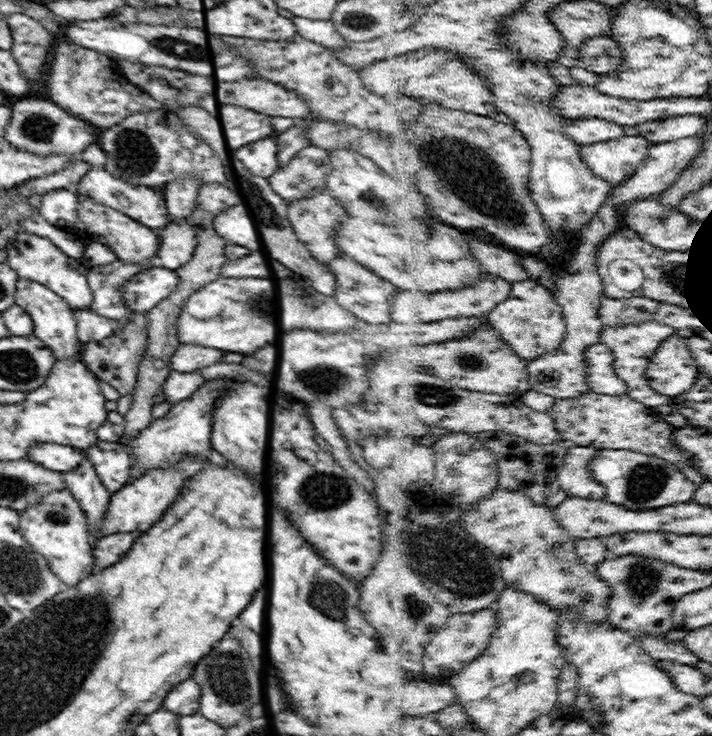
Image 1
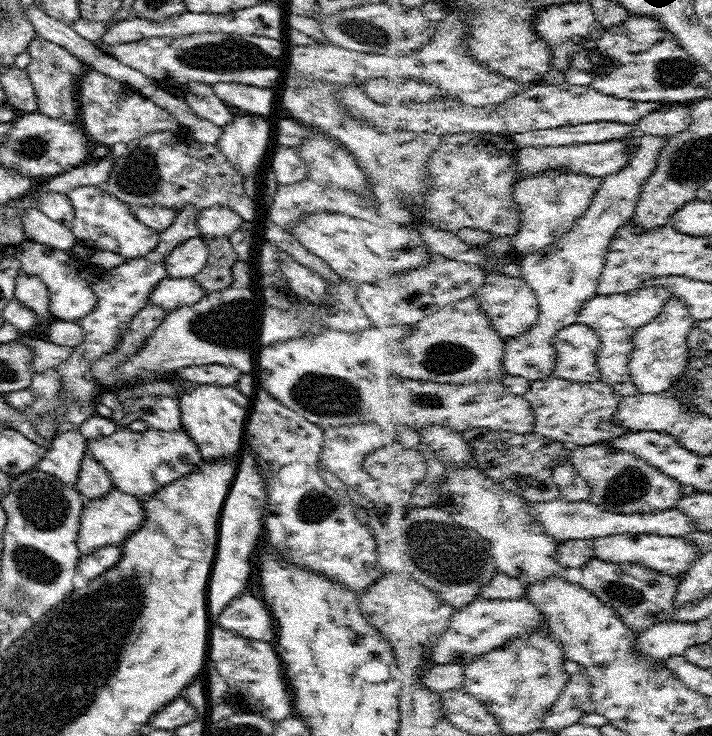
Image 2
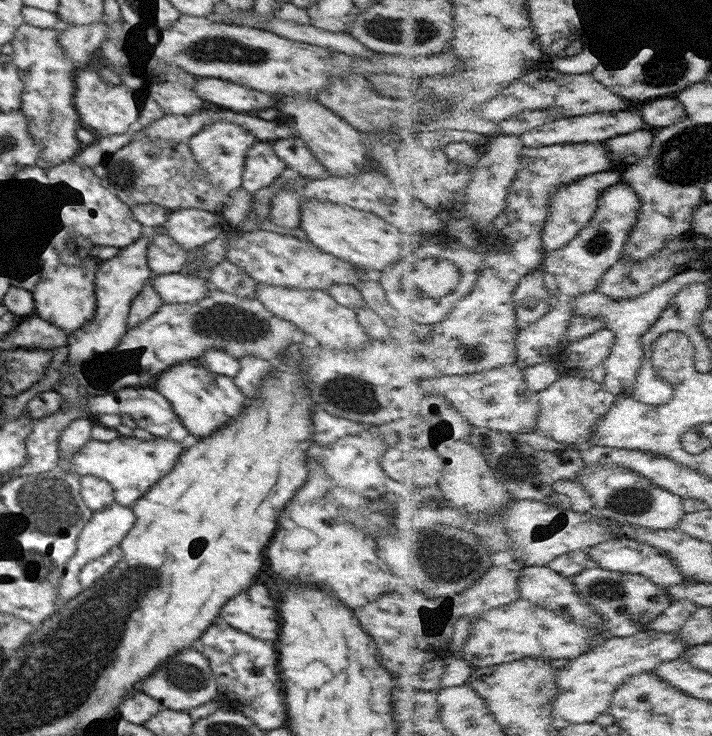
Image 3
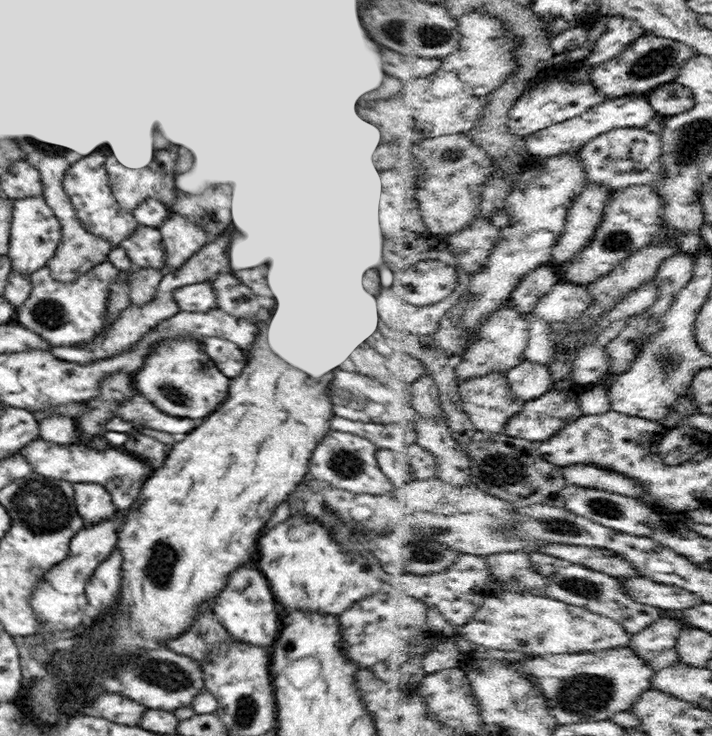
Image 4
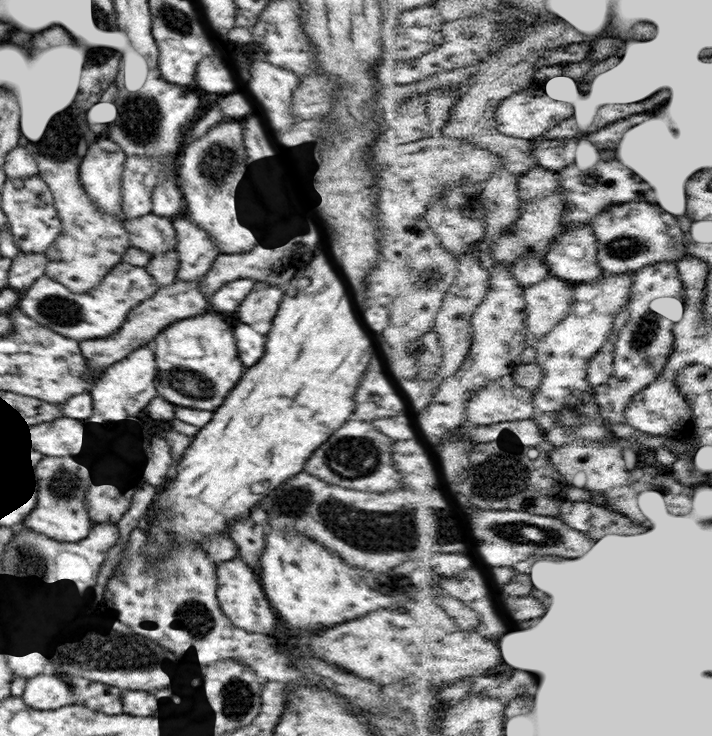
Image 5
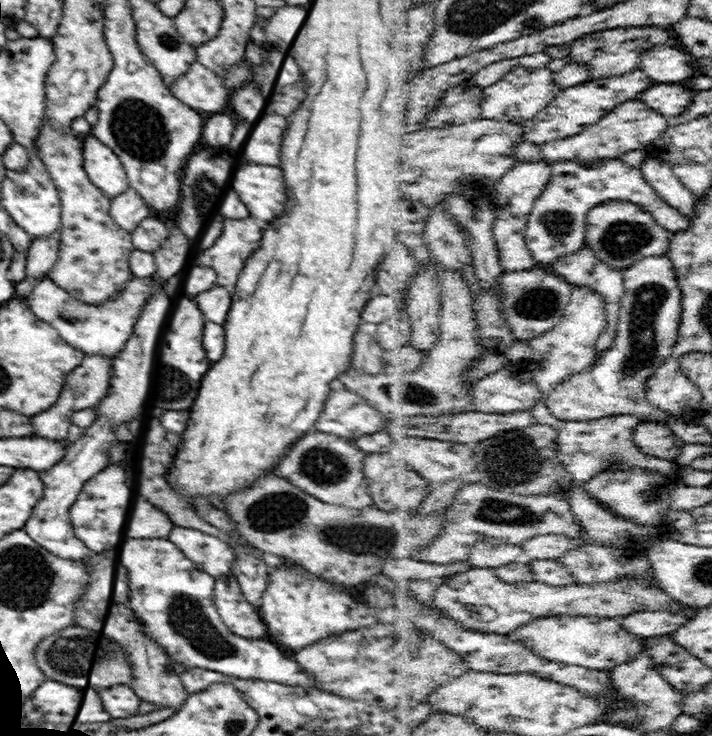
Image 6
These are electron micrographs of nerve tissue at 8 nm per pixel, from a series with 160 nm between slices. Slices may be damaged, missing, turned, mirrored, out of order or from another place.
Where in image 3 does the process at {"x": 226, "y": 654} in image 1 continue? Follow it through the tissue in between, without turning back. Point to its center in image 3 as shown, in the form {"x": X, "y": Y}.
{"x": 187, "y": 680}

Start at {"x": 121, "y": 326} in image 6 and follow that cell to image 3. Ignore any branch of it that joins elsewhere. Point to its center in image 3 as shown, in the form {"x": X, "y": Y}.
{"x": 66, "y": 296}

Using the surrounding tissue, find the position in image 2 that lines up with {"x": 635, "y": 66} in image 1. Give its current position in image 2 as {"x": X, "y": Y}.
{"x": 630, "y": 67}

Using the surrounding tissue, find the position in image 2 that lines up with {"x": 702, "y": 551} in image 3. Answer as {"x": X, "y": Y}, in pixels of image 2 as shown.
{"x": 696, "y": 544}

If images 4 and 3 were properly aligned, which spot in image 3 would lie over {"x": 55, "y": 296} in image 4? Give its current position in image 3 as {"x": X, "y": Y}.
{"x": 57, "y": 292}

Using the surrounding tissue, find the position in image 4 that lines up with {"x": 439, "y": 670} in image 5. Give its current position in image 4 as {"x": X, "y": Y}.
{"x": 408, "y": 659}

